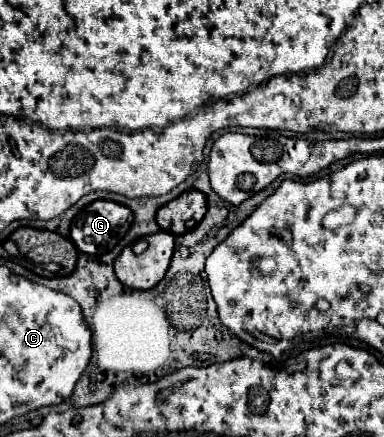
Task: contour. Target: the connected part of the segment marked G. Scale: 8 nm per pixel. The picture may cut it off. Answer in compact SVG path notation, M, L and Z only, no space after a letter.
M94 201L86 205L72 221L70 241L80 253L108 253L130 229L134 215L128 207L114 201Z

